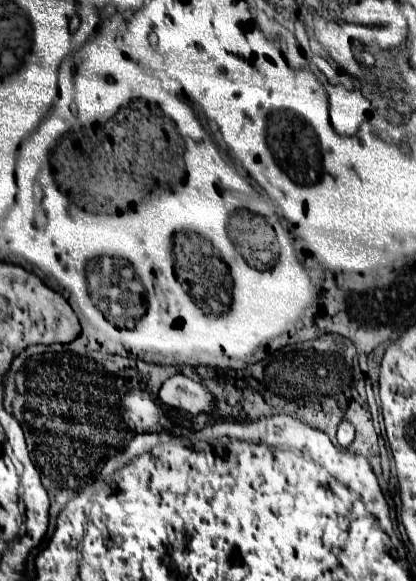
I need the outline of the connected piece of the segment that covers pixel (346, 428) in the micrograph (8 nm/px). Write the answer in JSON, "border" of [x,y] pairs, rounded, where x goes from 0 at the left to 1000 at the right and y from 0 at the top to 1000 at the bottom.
{"border":[[[827,721],[827,725],[813,731],[813,745],[808,745],[817,769],[827,769],[827,773],[832,773],[832,769],[851,759],[851,745],[856,745],[851,731],[846,731],[841,725],[832,725],[832,721]]]}

